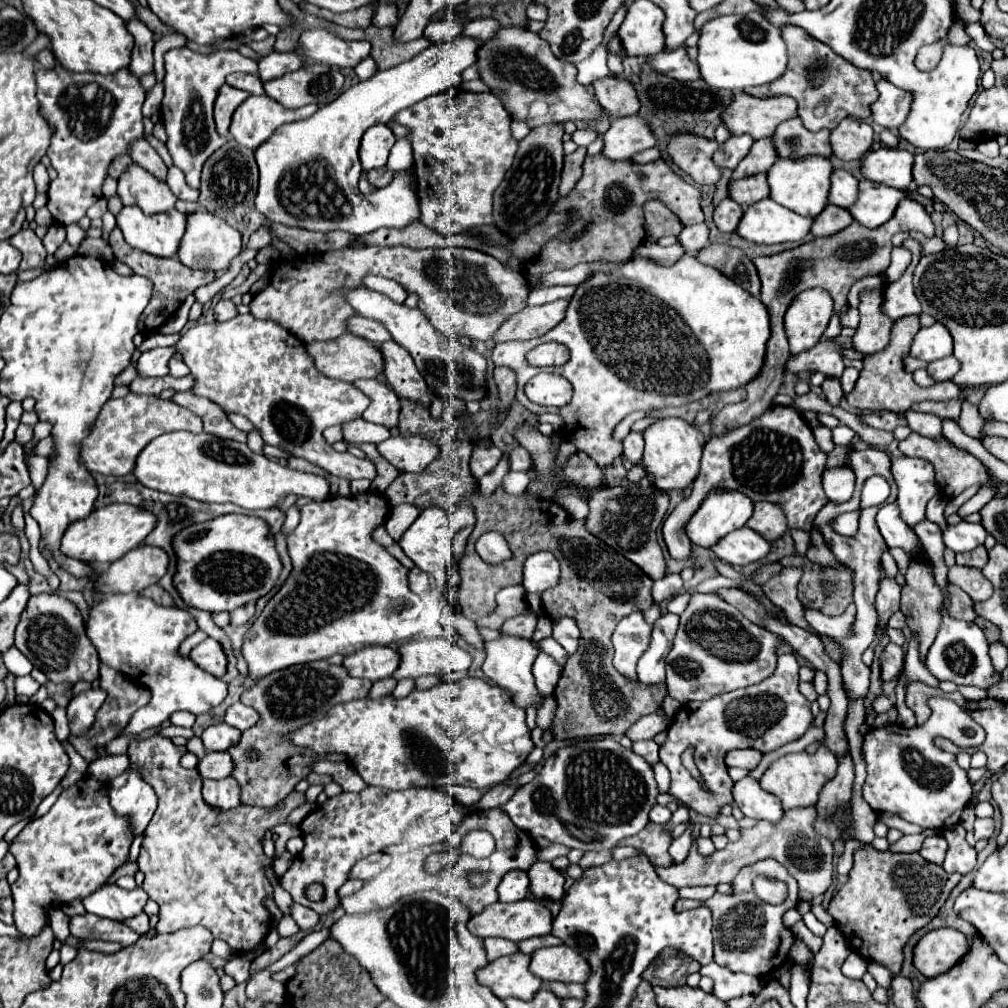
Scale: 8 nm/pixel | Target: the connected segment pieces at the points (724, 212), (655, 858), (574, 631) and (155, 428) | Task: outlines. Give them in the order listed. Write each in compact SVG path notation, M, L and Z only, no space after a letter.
M727 197L715 207L715 225L721 233L733 233L739 225L741 215L743 215L741 205L737 205L733 199Z
M647 823L647 827L641 830L641 833L623 839L621 845L631 845L639 851L643 851L653 865L667 867L671 865L671 855L669 855L669 845L671 845L671 832L665 832L663 825L657 823Z
M561 617L553 621L553 639L565 647L569 655L573 655L579 647L579 629L573 619Z
M129 393L123 399L107 401L101 407L101 413L89 431L89 435L81 441L81 463L89 473L101 475L129 475L135 467L137 455L143 447L153 441L155 437L171 431L191 431L201 433L201 419L183 407L177 407L173 401L159 399L159 397L145 397Z

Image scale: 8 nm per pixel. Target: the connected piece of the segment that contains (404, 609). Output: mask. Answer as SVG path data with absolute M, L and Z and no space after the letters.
M373 493L333 497L331 501L315 501L301 507L301 523L289 535L293 571L245 635L243 657L253 681L297 663L325 659L335 653L349 655L367 645L391 645L417 637L423 631L425 605L407 585L407 567L371 539L371 531L385 523L389 513L391 505L387 499Z

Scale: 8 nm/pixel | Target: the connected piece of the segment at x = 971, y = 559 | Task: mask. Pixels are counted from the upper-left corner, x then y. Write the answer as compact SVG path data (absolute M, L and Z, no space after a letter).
M981 545L969 553L957 553L957 565L965 565L965 567L975 567L975 569L983 569L987 563L987 549Z

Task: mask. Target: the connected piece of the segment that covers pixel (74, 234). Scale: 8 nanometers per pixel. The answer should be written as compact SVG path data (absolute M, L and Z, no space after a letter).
M73 223L73 225L67 225L65 231L67 231L67 243L71 243L73 247L79 247L79 243L85 237L85 229L81 229L79 223Z

